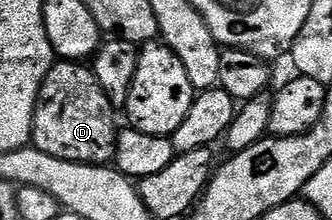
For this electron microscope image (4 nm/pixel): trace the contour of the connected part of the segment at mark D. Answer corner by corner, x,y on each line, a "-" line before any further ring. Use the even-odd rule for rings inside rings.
55,61
46,74
34,109
33,149
48,152
56,160
89,162
91,166
113,163
118,149
120,125
116,107
110,103
93,69
82,62

